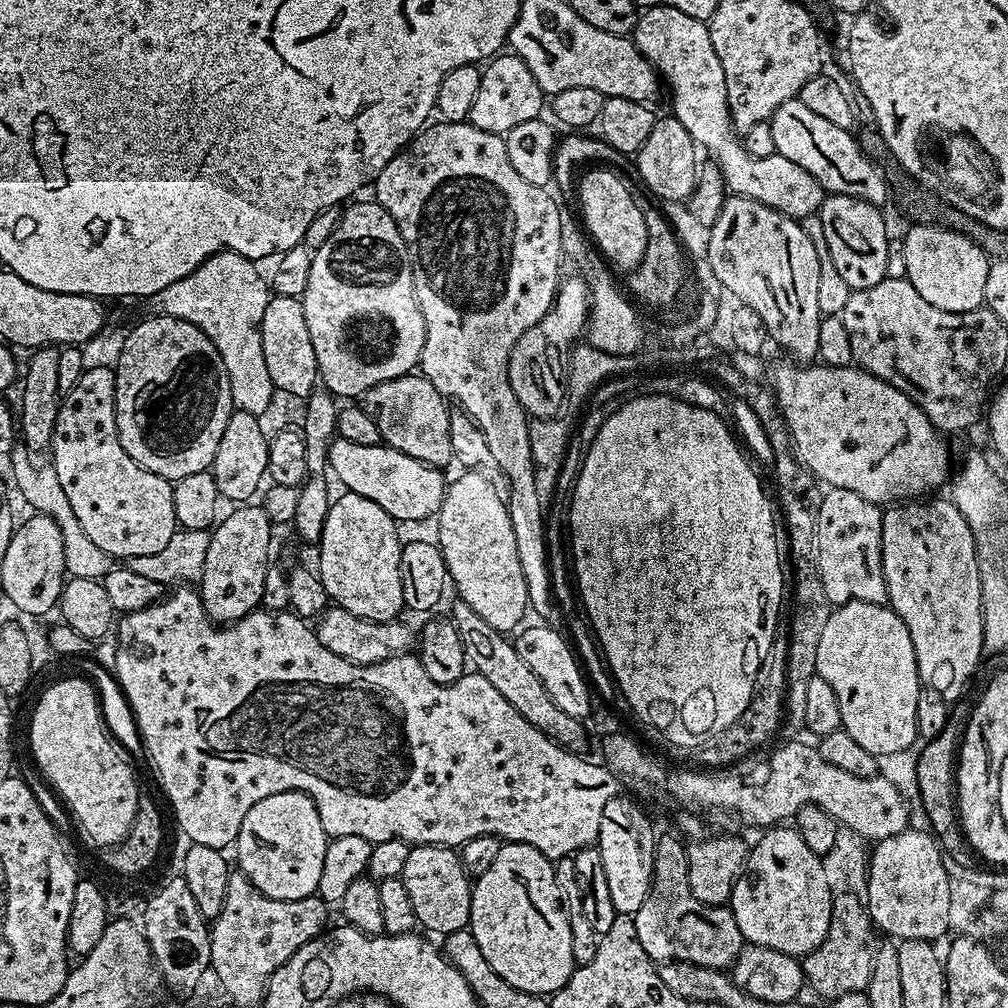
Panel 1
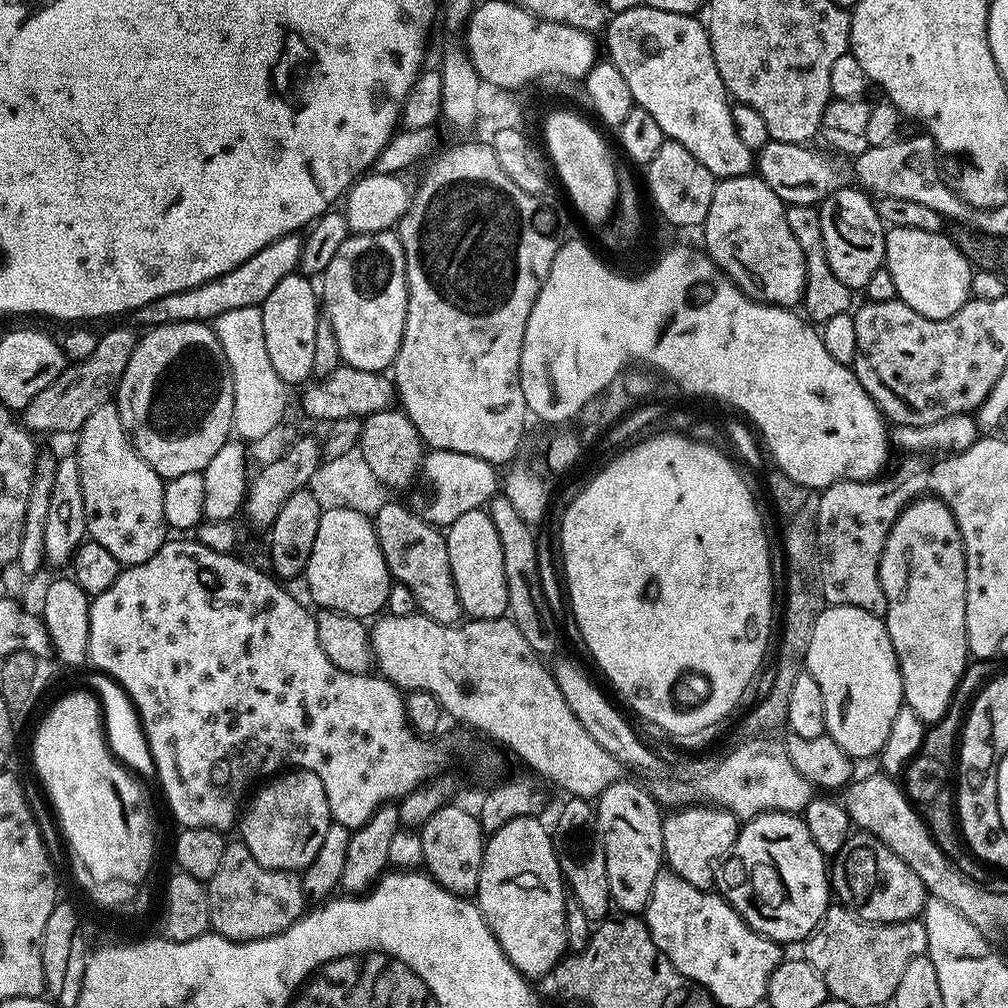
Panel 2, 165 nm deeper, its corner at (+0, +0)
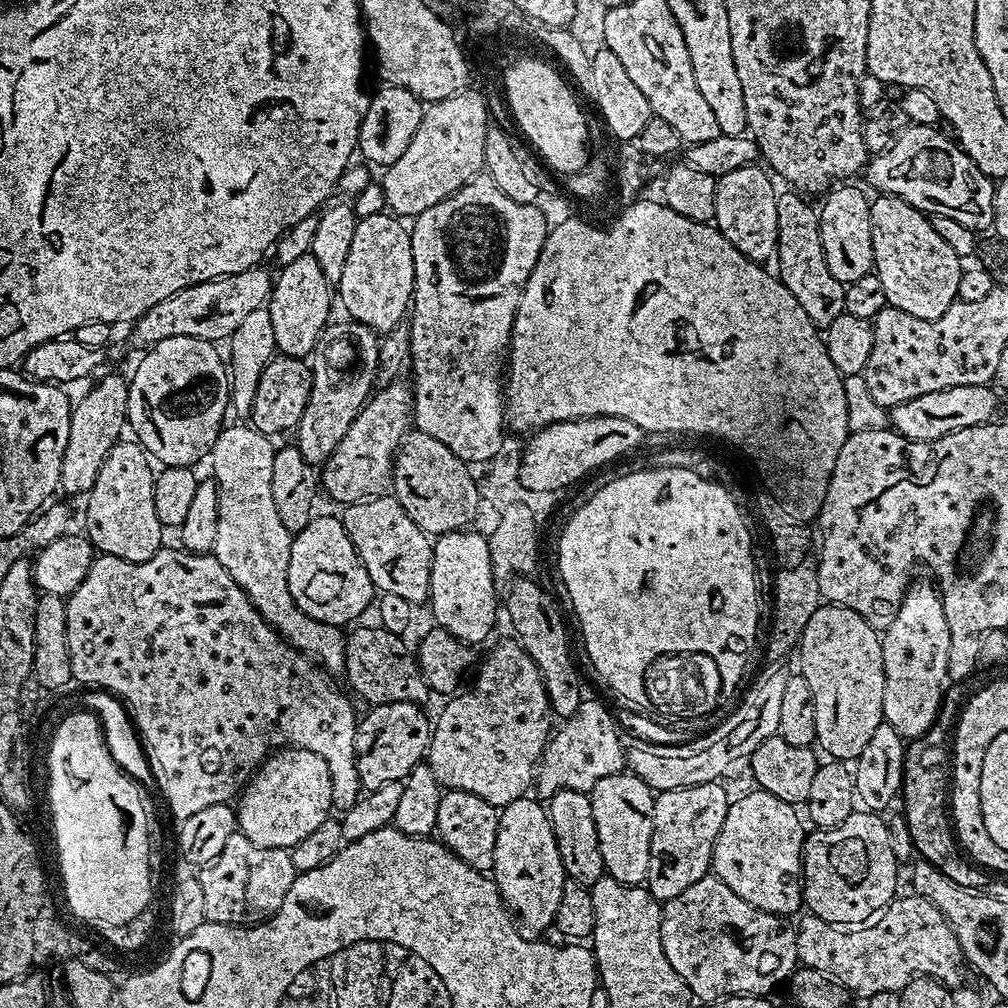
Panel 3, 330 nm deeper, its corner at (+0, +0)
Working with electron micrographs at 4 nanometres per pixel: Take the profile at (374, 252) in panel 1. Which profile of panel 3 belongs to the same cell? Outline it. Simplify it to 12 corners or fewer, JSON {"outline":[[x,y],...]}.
{"outline":[[361,216],[342,269],[347,315],[383,334],[414,290],[409,229]]}

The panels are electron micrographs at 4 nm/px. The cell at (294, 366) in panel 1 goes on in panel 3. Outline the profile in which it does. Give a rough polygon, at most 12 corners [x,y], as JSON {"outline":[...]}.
{"outline":[[310,254],[279,269],[266,305],[277,353],[311,357],[334,288]]}

